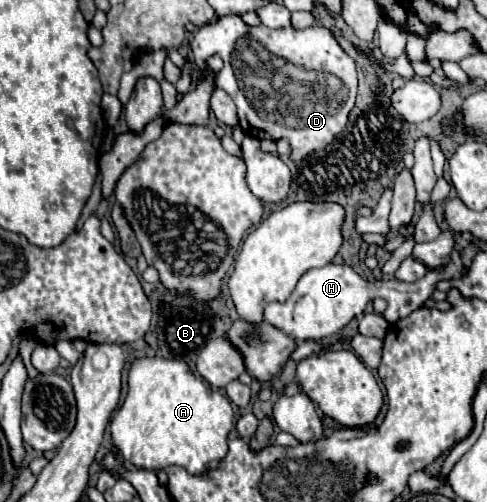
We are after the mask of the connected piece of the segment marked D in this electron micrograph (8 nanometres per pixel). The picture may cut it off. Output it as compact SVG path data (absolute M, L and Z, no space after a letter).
M222 16L212 24L200 26L190 48L196 68L206 74L206 60L218 54L224 60L224 68L214 76L214 86L228 92L228 96L238 106L238 118L244 134L254 138L290 138L292 160L302 160L308 152L316 148L326 148L338 132L344 130L348 114L356 100L356 66L354 60L342 50L332 30L324 26L310 26L304 30L282 28L272 30L266 26L248 26L240 16Z

